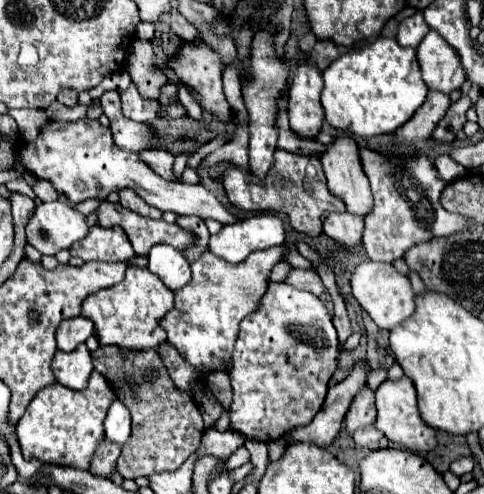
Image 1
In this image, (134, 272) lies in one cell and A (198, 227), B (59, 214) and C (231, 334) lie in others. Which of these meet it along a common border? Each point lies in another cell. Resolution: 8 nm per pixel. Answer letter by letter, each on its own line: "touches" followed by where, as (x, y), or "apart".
A: apart
B: apart
C: touches (165, 315)

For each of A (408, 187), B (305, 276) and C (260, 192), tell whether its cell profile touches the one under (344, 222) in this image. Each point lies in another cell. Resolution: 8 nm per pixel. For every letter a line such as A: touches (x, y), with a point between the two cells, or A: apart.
A: touches (363, 229)
B: apart
C: touches (330, 213)

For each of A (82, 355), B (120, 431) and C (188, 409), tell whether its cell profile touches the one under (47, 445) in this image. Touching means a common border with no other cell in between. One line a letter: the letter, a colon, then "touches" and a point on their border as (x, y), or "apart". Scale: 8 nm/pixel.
A: touches (76, 389)
B: touches (105, 418)
C: touches (107, 382)

